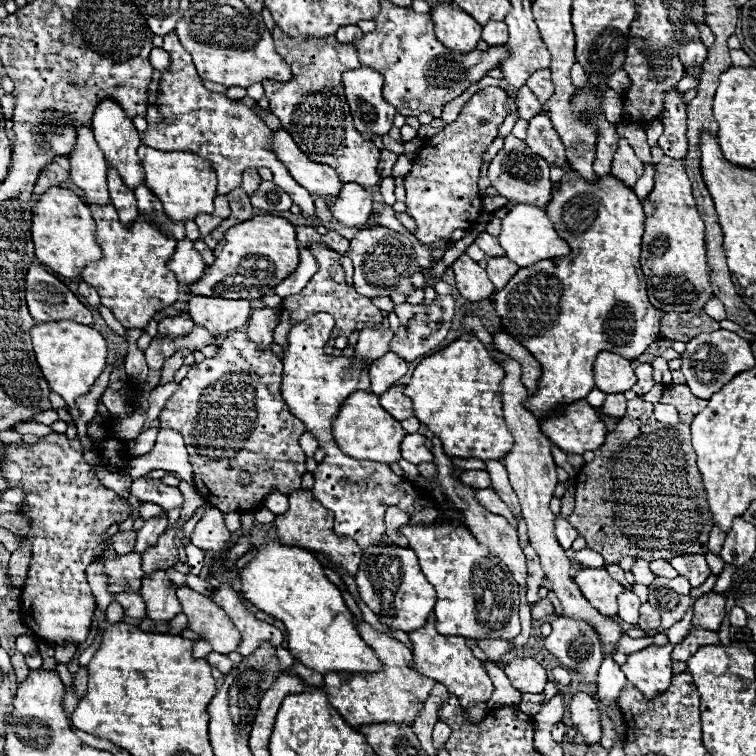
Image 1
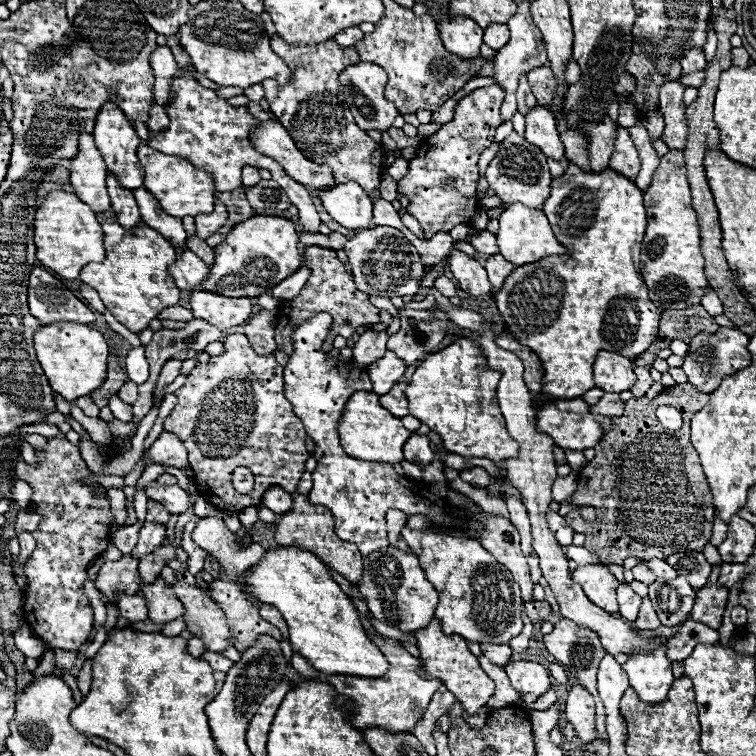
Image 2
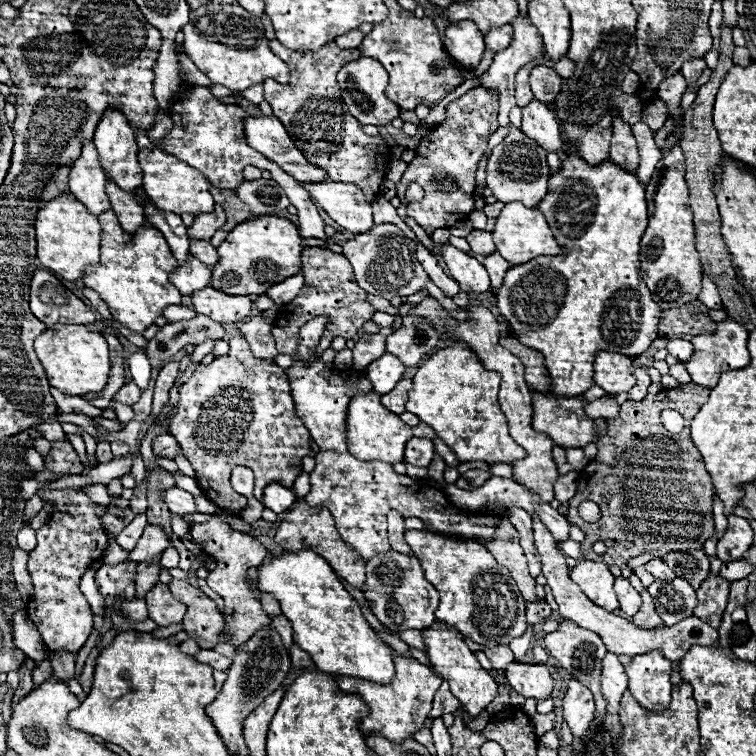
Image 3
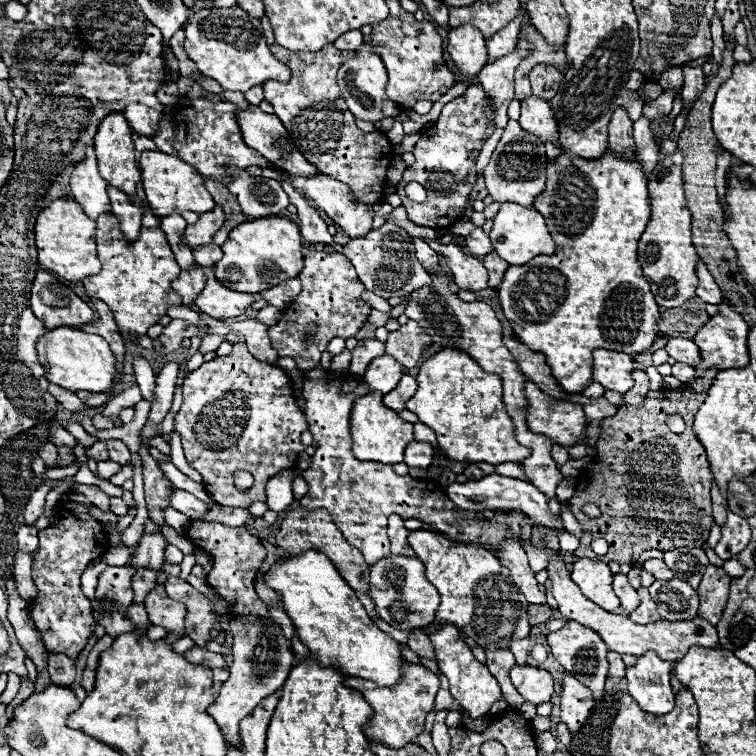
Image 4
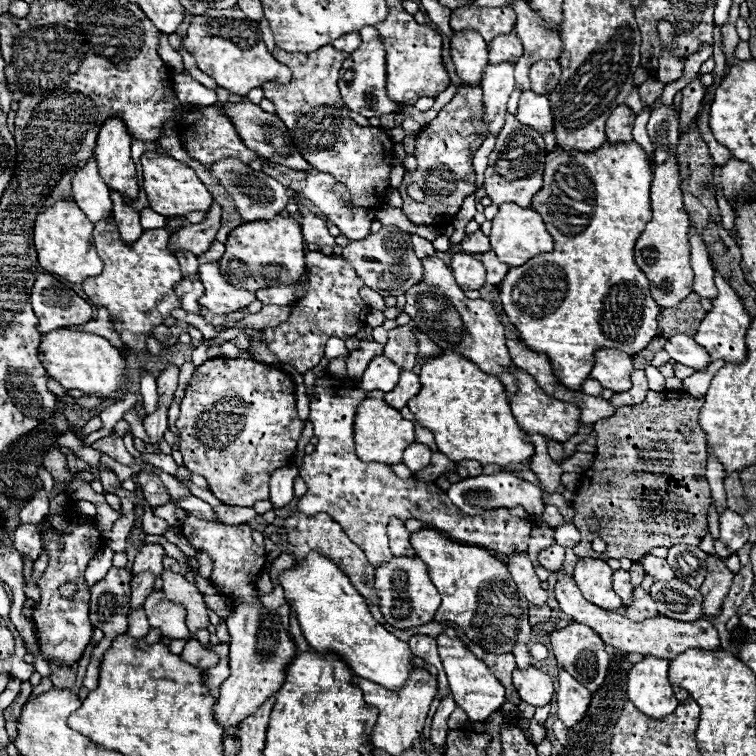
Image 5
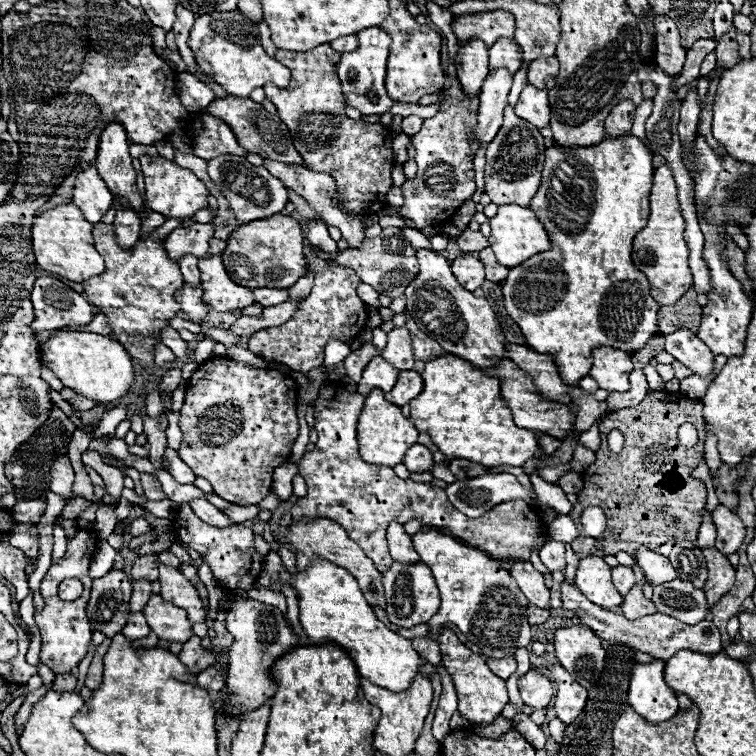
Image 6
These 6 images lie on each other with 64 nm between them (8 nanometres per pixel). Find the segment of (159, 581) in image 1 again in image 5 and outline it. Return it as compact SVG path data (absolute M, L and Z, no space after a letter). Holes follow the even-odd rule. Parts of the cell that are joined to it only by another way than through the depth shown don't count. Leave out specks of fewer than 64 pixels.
M152 592L144 602L144 610L150 628L158 628L164 638L188 640L192 636L190 630L186 630L186 610L168 602L162 592Z

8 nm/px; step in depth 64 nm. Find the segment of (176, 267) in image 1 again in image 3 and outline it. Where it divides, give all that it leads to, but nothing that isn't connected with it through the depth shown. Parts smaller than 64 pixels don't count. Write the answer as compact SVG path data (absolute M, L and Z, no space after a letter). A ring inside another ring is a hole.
M194 256L188 258L186 264L180 264L172 284L180 290L182 296L192 296L196 290L202 290L204 286L210 284L210 268L202 262L198 262Z

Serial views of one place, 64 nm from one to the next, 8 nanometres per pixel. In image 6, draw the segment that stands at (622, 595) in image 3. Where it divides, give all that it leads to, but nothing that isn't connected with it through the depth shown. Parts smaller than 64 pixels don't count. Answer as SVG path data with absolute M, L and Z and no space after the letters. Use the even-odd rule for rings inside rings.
M622 564L614 566L612 568L612 582L614 582L616 590L620 590L620 594L626 594L636 584L634 570L628 566L622 566Z

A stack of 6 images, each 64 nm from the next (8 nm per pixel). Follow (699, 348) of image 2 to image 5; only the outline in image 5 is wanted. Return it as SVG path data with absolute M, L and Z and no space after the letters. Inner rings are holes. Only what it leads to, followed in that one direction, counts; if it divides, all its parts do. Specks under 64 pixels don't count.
M716 272L714 276L716 288L718 288L718 296L712 300L712 310L706 312L706 318L700 322L698 332L694 334L696 342L700 342L700 346L704 346L710 354L712 360L726 360L726 362L742 362L746 358L746 344L744 344L744 336L746 330L750 326L750 314L742 304L742 298L738 296L738 292L730 286L730 282L720 276L720 272Z

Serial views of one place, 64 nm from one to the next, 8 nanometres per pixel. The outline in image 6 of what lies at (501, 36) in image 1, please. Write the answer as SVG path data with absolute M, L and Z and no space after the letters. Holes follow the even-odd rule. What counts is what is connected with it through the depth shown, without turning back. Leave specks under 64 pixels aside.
M500 38L500 42L496 42L490 48L490 70L498 70L498 68L508 68L510 74L514 74L522 64L522 50L514 40L506 40Z

